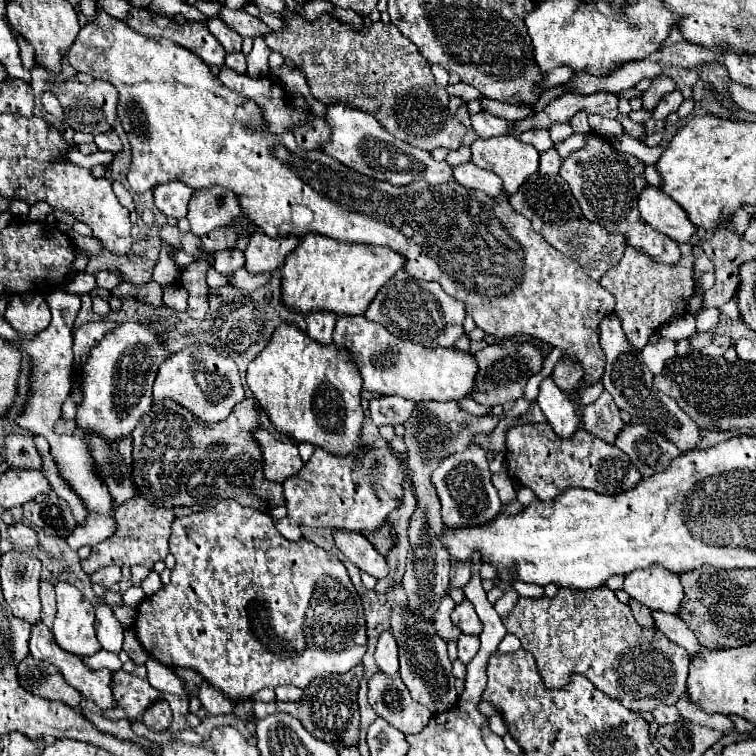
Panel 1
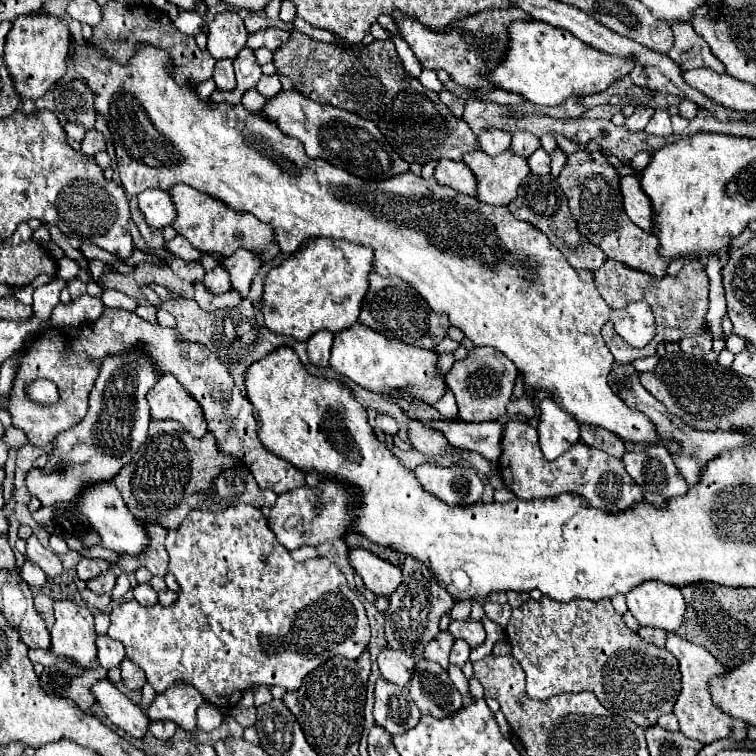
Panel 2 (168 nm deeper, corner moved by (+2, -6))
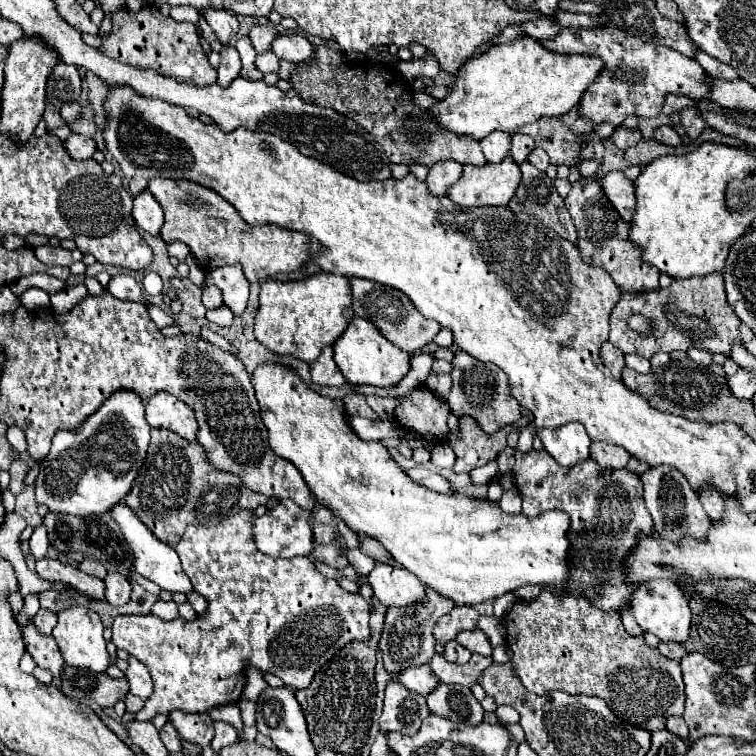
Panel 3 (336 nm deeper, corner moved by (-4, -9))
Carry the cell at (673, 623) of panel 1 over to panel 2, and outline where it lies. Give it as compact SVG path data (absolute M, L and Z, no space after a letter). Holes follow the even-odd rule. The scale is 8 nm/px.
M666 634L666 648L678 658L680 662L680 674L682 674L682 692L678 696L678 702L674 704L674 714L678 718L680 724L680 732L692 740L700 740L702 744L714 742L714 740L744 740L746 738L746 724L742 720L730 718L728 714L720 712L708 692L708 682L714 676L724 674L724 666L702 646L696 646L684 638L680 638L678 634Z

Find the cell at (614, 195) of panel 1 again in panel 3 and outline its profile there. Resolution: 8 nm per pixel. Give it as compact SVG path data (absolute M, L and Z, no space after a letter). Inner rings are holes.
M598 179L574 181L570 193L564 197L564 203L566 203L566 209L570 211L572 223L576 225L576 231L578 231L576 247L580 249L582 261L586 261L588 265L598 265L606 273L610 273L614 283L624 293L644 293L644 291L658 289L658 277L660 277L658 269L654 269L652 265L646 265L640 259L640 249L636 249L636 245L630 243L630 239L628 239L626 221L622 221L622 217L618 217L616 209L612 209L608 199L600 191Z

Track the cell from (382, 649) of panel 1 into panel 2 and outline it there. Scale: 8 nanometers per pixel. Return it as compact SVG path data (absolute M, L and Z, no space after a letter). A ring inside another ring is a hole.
M386 646L380 654L378 654L378 668L382 672L382 676L398 686L406 686L412 670L414 670L414 658L400 652L400 650L392 650L390 646Z

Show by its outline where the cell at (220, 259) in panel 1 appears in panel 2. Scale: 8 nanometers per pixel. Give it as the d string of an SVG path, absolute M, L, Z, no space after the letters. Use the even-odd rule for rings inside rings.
M218 264L214 270L206 272L206 278L202 282L208 290L212 290L214 294L224 294L232 288L232 284L228 282L228 270L224 270L222 264Z

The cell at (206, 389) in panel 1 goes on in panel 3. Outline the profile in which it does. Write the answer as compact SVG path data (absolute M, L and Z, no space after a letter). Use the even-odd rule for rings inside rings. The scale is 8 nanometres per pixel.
M160 391L148 399L146 421L150 427L164 427L172 433L178 433L186 441L196 439L198 423L196 423L194 411L170 393Z

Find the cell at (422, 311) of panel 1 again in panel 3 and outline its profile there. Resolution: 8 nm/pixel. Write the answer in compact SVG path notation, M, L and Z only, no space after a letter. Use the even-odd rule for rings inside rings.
M350 279L350 287L352 287L354 315L372 321L390 343L394 343L406 353L422 351L428 343L432 343L434 335L440 331L440 325L436 321L422 317L422 313L414 309L414 305L402 295L402 291L394 287L378 285L376 281L366 281L366 279Z

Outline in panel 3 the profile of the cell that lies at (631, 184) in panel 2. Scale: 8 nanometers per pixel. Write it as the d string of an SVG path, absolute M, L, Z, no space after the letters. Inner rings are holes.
M614 171L614 173L606 173L604 177L600 177L600 185L602 185L602 193L612 203L612 207L620 213L620 217L626 223L630 223L630 217L634 215L634 203L636 203L634 183L626 179L622 171Z

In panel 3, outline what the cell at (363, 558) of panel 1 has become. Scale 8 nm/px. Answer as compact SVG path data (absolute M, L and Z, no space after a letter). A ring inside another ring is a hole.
M378 563L368 575L368 583L386 607L408 607L412 603L422 603L426 597L426 589L420 579L402 567Z

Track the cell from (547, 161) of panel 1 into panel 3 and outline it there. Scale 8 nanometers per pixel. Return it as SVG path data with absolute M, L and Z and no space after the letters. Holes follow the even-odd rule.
M536 147L536 149L530 153L528 161L530 161L536 169L540 169L540 171L546 171L546 167L548 167L548 155L546 155L546 151L544 151L542 147Z

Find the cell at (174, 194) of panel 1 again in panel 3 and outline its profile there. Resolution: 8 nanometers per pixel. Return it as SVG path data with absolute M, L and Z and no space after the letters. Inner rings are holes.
M142 191L140 195L134 197L134 207L132 207L132 217L136 227L140 227L142 231L150 233L150 235L158 235L162 221L164 221L164 213L162 207L158 205L158 201L152 197L150 191Z

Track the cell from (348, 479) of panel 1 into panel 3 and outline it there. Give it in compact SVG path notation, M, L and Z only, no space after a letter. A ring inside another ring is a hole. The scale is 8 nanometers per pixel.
M280 501L272 511L254 521L254 541L256 547L268 557L296 557L312 553L312 527L310 527L312 511L300 509L294 501Z

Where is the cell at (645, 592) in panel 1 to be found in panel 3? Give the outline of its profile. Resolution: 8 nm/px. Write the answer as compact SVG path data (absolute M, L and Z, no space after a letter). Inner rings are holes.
M652 579L638 587L634 593L634 601L630 605L630 613L634 615L636 623L642 631L656 635L660 641L674 641L684 643L690 635L690 607L684 591L666 579Z

